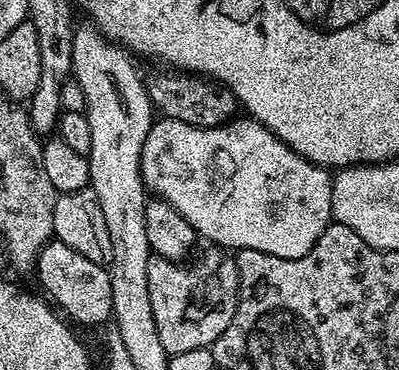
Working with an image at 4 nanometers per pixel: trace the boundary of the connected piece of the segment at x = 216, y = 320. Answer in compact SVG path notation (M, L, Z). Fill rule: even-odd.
M217 246L207 249L199 260L179 262L151 255L148 262L152 318L156 318L156 331L167 354L211 347L216 338L228 330L228 322L232 322L232 314L236 314L238 271L234 257Z

